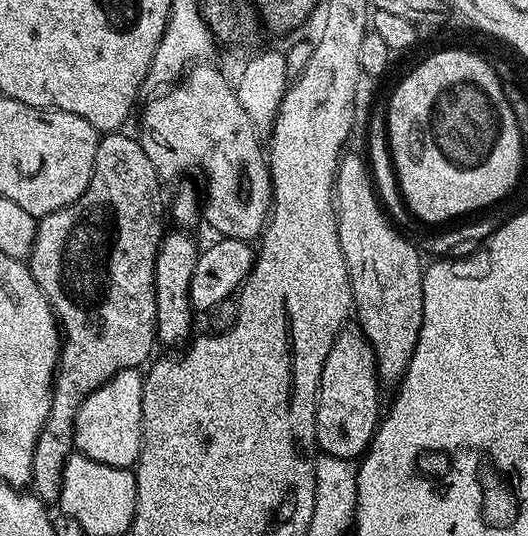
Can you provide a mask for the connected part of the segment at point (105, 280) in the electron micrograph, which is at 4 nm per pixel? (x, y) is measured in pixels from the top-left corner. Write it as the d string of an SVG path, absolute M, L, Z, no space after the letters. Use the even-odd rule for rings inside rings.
M122 130L108 132L99 139L90 184L84 194L80 194L80 198L76 198L76 202L66 208L38 220L36 238L28 257L32 278L38 283L44 298L48 298L54 317L58 320L61 336L52 406L40 430L40 438L36 438L36 450L32 450L32 478L29 482L34 495L47 506L57 505L60 498L66 459L75 451L76 414L84 398L88 398L88 394L120 374L120 370L141 369L151 359L150 351L156 348L158 323L154 271L156 254L164 235L164 184L152 162L148 162L148 154L144 154L141 143L124 133Z

